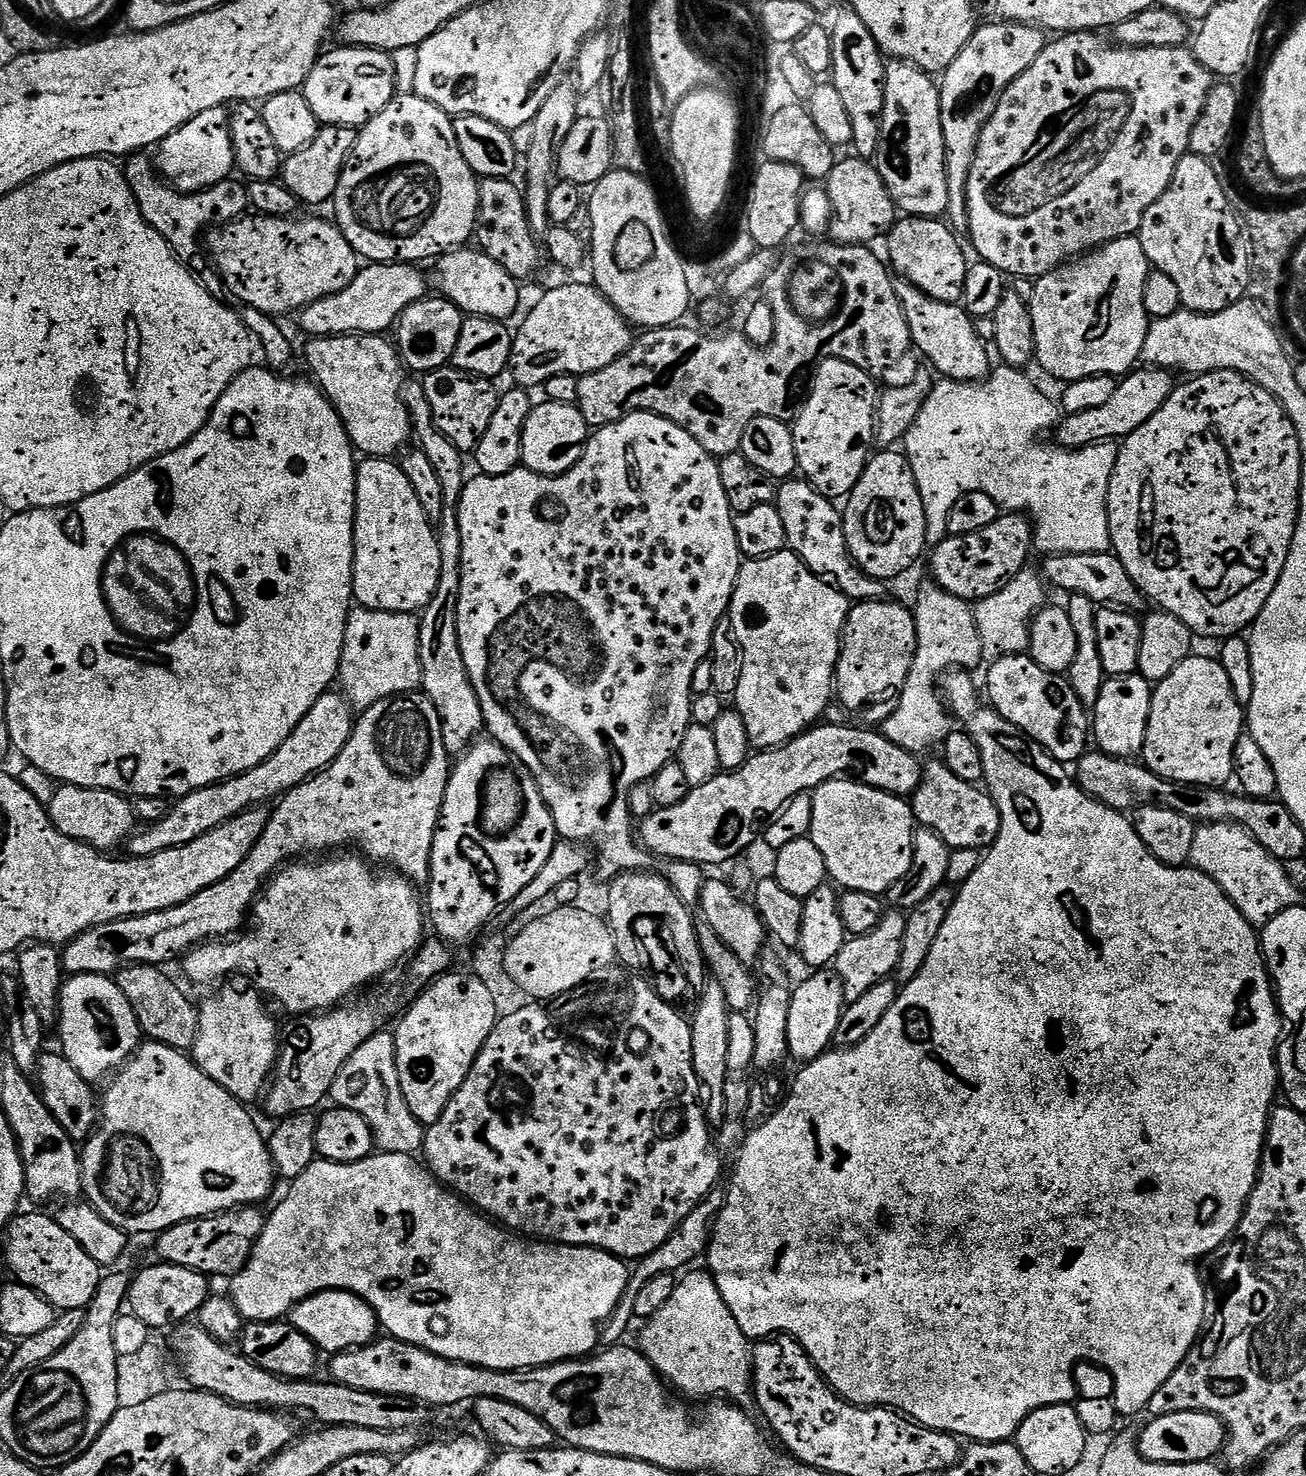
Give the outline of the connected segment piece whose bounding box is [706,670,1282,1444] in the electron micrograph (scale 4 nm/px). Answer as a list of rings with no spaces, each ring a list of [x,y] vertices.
[[[968,670],[947,673],[942,680],[942,695],[951,715],[959,723],[960,720],[964,723],[961,724],[963,731],[969,732],[974,742],[978,742],[978,750],[982,750],[983,783],[988,795],[998,806],[1000,815],[998,838],[983,853],[978,870],[974,870],[965,884],[959,885],[954,907],[946,917],[938,939],[934,941],[930,955],[926,958],[926,966],[922,966],[913,980],[899,989],[894,1006],[890,1006],[886,1018],[882,1018],[882,1022],[878,1022],[878,1026],[874,1026],[874,1030],[870,1030],[870,1034],[858,1042],[858,1046],[829,1050],[817,1060],[807,1061],[792,1084],[788,1101],[784,1100],[773,1116],[751,1129],[753,1132],[745,1138],[740,1148],[740,1157],[736,1160],[736,1170],[732,1174],[732,1185],[726,1188],[725,1204],[712,1228],[706,1251],[706,1268],[712,1273],[726,1306],[730,1306],[734,1322],[738,1322],[742,1334],[749,1341],[763,1342],[777,1334],[795,1340],[803,1346],[828,1385],[843,1400],[861,1406],[899,1410],[917,1424],[939,1432],[951,1432],[953,1436],[968,1442],[1002,1444],[1015,1437],[1024,1419],[1034,1410],[1055,1404],[1072,1404],[1077,1399],[1074,1370],[1081,1362],[1098,1364],[1111,1374],[1116,1384],[1116,1410],[1121,1417],[1136,1416],[1140,1411],[1143,1413],[1150,1398],[1158,1394],[1166,1378],[1178,1370],[1188,1351],[1200,1339],[1206,1324],[1204,1311],[1208,1308],[1208,1296],[1204,1293],[1204,1280],[1200,1277],[1200,1268],[1196,1263],[1211,1252],[1219,1253],[1235,1236],[1244,1207],[1248,1205],[1256,1185],[1260,1159],[1264,1153],[1264,1139],[1268,1136],[1268,1118],[1277,1103],[1276,1092],[1278,1096],[1281,1087],[1276,1053],[1282,1039],[1282,1017],[1280,1005],[1276,1003],[1272,977],[1268,975],[1264,953],[1260,951],[1257,929],[1240,913],[1238,906],[1230,902],[1222,886],[1218,886],[1214,878],[1191,866],[1171,868],[1168,864],[1158,862],[1158,858],[1146,850],[1142,838],[1138,838],[1136,827],[1123,811],[1086,795],[1076,783],[1073,773],[1059,760],[1055,760],[1043,746],[1034,743],[1025,732],[1018,730],[1018,726],[1006,722],[1006,718],[999,716],[992,707],[980,708],[982,696],[976,693],[972,676],[973,673]]]

